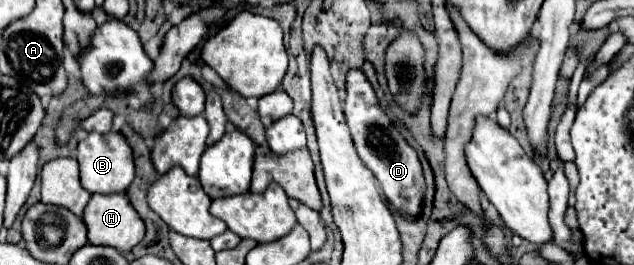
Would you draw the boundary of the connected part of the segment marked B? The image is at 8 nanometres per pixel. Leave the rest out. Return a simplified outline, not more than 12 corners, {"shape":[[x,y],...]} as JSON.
{"shape":[[119,132],[77,146],[81,184],[91,194],[125,194],[135,176]]}

